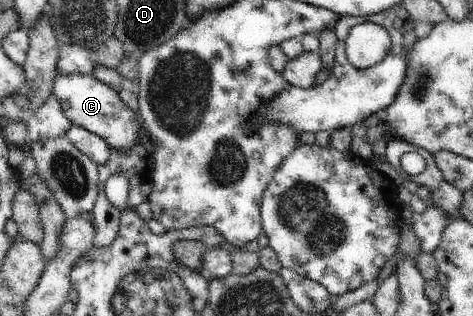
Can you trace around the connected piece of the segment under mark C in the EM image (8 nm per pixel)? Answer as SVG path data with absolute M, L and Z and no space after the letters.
M58 72L54 84L54 96L72 125L81 126L101 136L107 140L110 149L119 153L126 153L139 142L137 136L141 129L140 111L129 108L111 86L96 80L91 74L60 75Z

